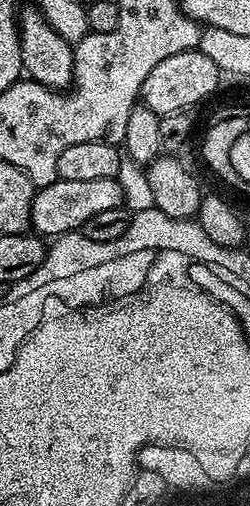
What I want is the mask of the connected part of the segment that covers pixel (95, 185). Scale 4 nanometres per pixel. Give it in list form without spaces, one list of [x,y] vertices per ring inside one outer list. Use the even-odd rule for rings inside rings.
[[[118,177],[108,179],[83,179],[79,181],[53,181],[50,185],[43,185],[35,192],[32,199],[32,215],[30,223],[35,234],[46,239],[57,239],[63,233],[72,233],[81,230],[88,219],[93,219],[99,211],[112,211],[112,207],[123,207],[126,193],[122,190],[121,180]]]

